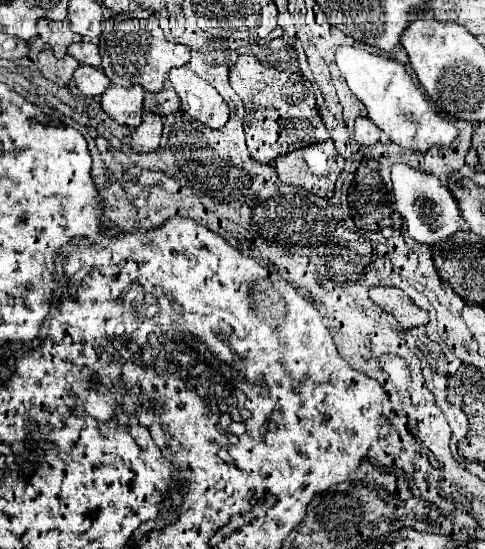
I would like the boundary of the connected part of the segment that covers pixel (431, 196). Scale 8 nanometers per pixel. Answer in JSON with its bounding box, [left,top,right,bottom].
[392,165,460,245]

